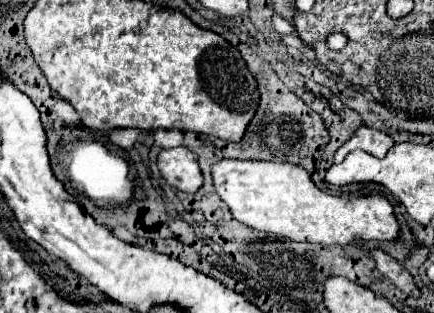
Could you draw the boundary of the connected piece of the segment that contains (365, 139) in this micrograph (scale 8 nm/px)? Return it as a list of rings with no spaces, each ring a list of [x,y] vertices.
[[[359,126],[355,130],[355,134],[335,152],[335,162],[343,162],[343,158],[351,152],[351,150],[365,150],[377,158],[383,158],[387,154],[387,150],[393,146],[393,140],[379,130],[373,130],[369,126]]]

